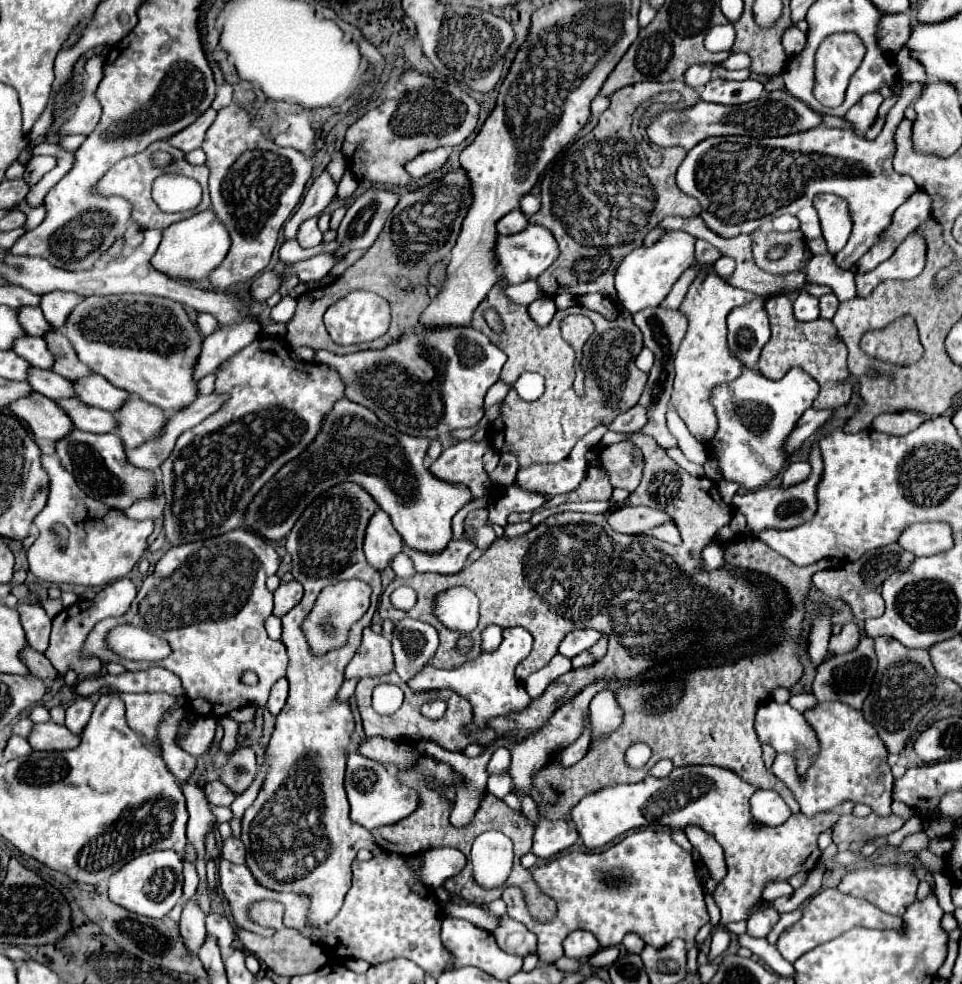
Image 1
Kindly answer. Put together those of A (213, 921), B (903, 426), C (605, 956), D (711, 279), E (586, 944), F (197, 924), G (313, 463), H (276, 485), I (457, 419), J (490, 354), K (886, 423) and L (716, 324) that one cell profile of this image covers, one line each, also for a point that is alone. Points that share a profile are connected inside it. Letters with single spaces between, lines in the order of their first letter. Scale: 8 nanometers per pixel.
A
B K
C
D L
E
F
G H
I J

